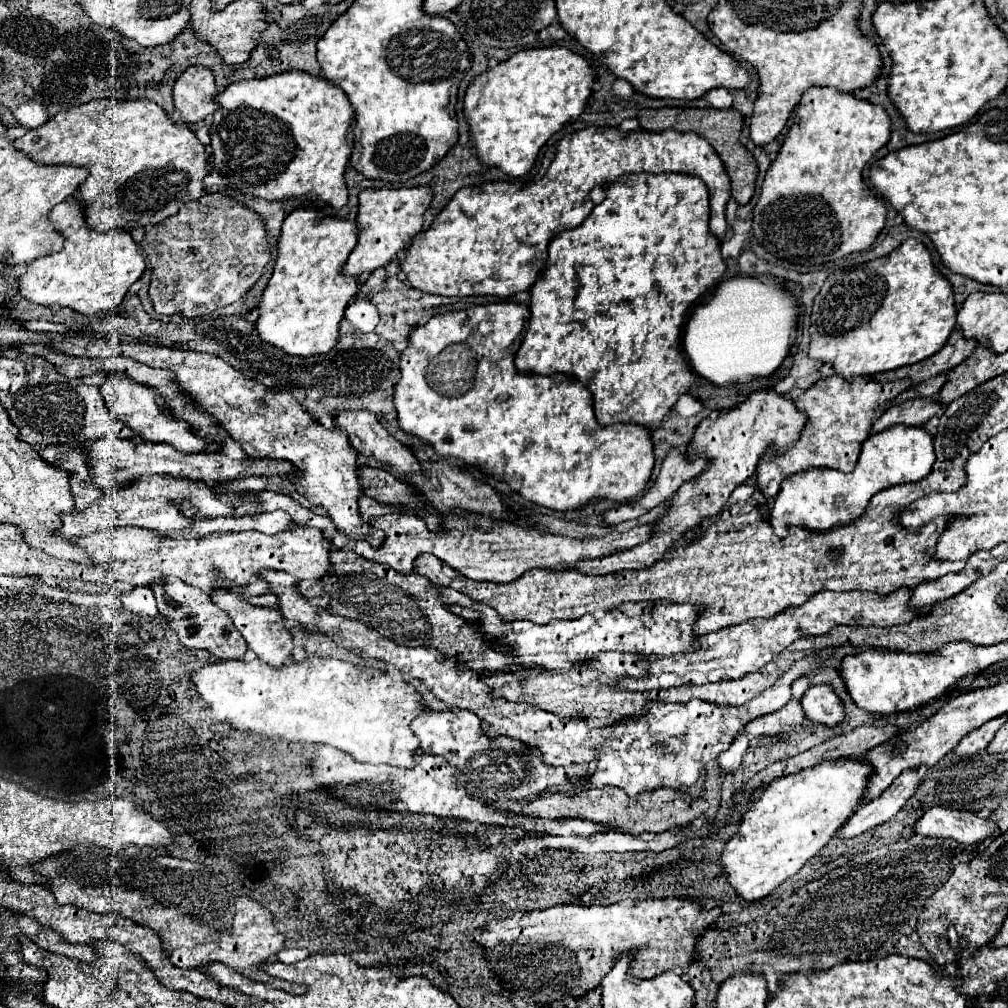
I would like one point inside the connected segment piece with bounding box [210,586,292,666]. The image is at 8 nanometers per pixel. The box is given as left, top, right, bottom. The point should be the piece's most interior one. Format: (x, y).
(265, 632)

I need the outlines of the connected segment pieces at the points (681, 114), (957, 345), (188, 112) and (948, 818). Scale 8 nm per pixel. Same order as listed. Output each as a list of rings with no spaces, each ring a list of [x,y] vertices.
[[[662,108],[662,110],[648,110],[648,116],[640,116],[640,124],[648,132],[660,132],[660,130],[680,130],[680,132],[696,132],[702,138],[706,138],[712,148],[722,158],[726,172],[732,180],[732,198],[738,204],[748,204],[756,190],[756,178],[758,178],[758,164],[752,152],[740,144],[740,134],[744,126],[744,114],[728,108],[728,110],[714,110],[714,108]]]
[[[954,330],[946,342],[946,346],[936,352],[934,356],[918,362],[918,364],[912,364],[912,366],[906,366],[906,368],[898,368],[894,372],[882,372],[882,374],[876,374],[872,380],[876,382],[894,382],[894,380],[902,380],[902,378],[910,378],[912,384],[920,384],[928,378],[934,378],[938,374],[944,374],[948,370],[952,370],[954,366],[958,366],[960,362],[964,362],[976,348],[976,342],[972,340],[966,340],[958,334],[958,330]]]
[[[190,66],[174,84],[174,104],[186,124],[198,124],[220,106],[214,102],[216,82],[210,68]]]
[[[934,806],[922,814],[922,818],[914,824],[912,832],[914,836],[952,838],[960,844],[974,844],[992,834],[994,824],[974,812]]]

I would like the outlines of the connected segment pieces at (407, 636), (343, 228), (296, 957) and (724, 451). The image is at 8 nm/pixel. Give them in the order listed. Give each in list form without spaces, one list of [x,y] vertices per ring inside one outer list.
[[[334,550],[330,554],[334,562],[334,570],[338,574],[330,574],[322,586],[326,586],[326,596],[332,598],[332,604],[328,606],[332,614],[340,614],[346,618],[354,620],[364,620],[366,624],[382,630],[394,630],[394,640],[398,644],[410,644],[410,646],[436,646],[442,648],[442,652],[450,658],[458,654],[456,646],[460,642],[466,642],[470,650],[474,650],[474,644],[482,638],[480,632],[476,632],[474,626],[462,622],[456,614],[448,610],[450,604],[460,604],[468,608],[476,608],[482,612],[482,632],[494,636],[494,634],[504,634],[506,632],[506,620],[492,610],[490,606],[476,604],[462,592],[456,592],[452,588],[440,588],[432,584],[428,578],[412,572],[412,574],[402,574],[392,570],[390,566],[382,566],[376,562],[368,562],[362,556],[354,552],[344,552],[344,550]]]
[[[296,208],[282,224],[282,234],[278,240],[278,258],[274,274],[260,300],[260,318],[256,320],[256,330],[264,342],[284,350],[294,356],[314,356],[330,352],[338,344],[338,326],[344,318],[344,310],[350,300],[358,294],[358,278],[344,276],[342,266],[346,264],[350,252],[358,242],[356,222],[338,220],[314,208]]]
[[[288,948],[288,950],[284,950],[284,952],[278,952],[276,956],[278,960],[284,962],[284,964],[294,964],[294,962],[300,962],[300,960],[308,958],[310,952],[308,952],[306,948]]]
[[[762,390],[754,392],[748,396],[746,402],[742,402],[738,408],[720,414],[716,420],[704,418],[696,432],[694,438],[690,440],[686,454],[688,456],[704,456],[708,458],[708,468],[702,470],[696,478],[686,482],[670,500],[670,506],[664,514],[662,520],[656,522],[650,540],[644,544],[638,544],[630,550],[620,550],[610,556],[594,558],[594,560],[582,560],[574,562],[570,566],[554,566],[546,568],[550,572],[566,572],[566,570],[576,570],[586,576],[596,576],[596,574],[612,574],[618,570],[638,570],[638,568],[648,568],[652,566],[658,558],[666,554],[666,550],[680,538],[680,528],[686,530],[694,524],[698,524],[706,516],[714,516],[720,512],[728,500],[728,496],[734,492],[736,486],[744,484],[756,470],[762,454],[768,448],[776,448],[776,452],[784,452],[786,448],[794,446],[794,440],[798,440],[802,428],[806,424],[806,416],[796,410],[794,402],[786,396],[776,394],[774,390]]]

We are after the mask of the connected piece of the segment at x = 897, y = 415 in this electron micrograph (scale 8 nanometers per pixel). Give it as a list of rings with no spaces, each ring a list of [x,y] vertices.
[[[916,398],[916,400],[906,400],[902,404],[890,406],[872,426],[872,432],[882,432],[890,426],[904,424],[904,426],[922,426],[926,420],[932,416],[940,414],[944,410],[942,404],[938,404],[934,398]]]

